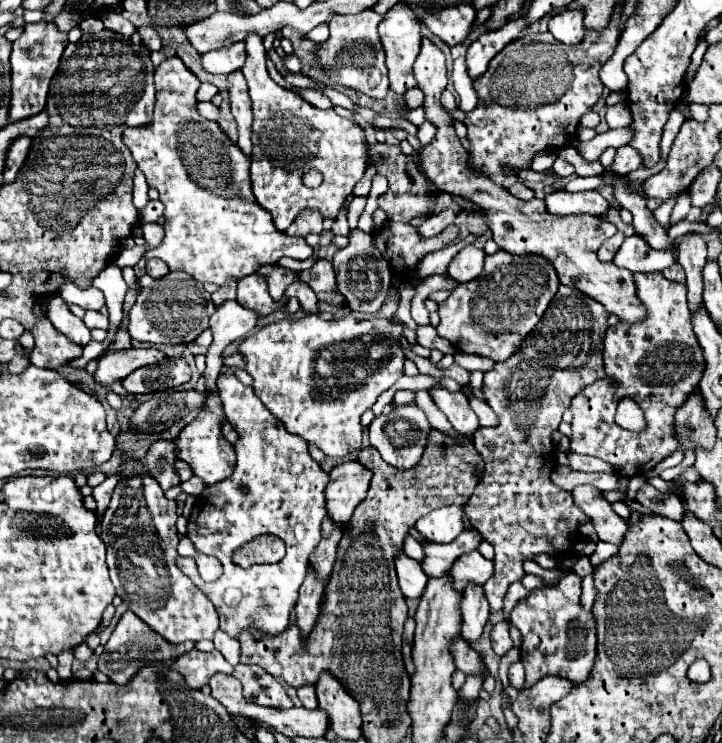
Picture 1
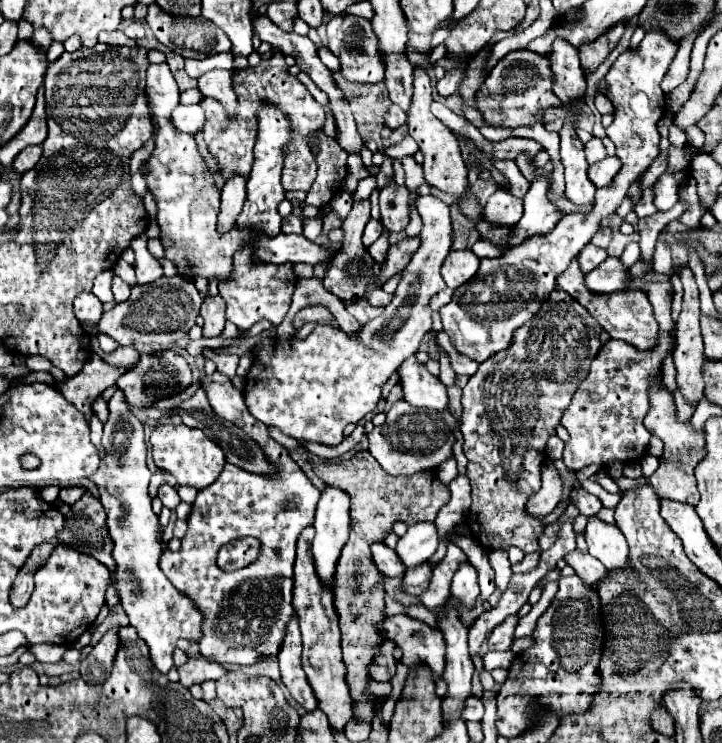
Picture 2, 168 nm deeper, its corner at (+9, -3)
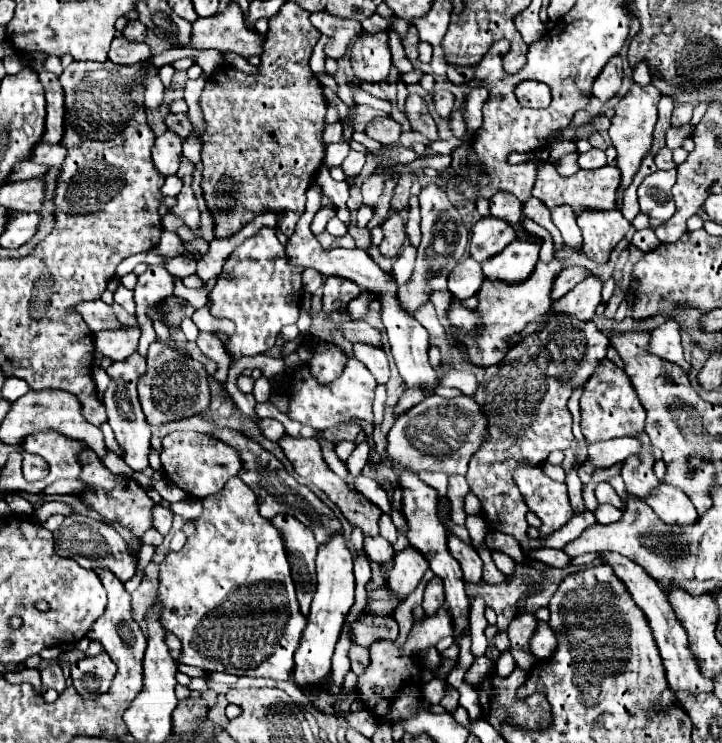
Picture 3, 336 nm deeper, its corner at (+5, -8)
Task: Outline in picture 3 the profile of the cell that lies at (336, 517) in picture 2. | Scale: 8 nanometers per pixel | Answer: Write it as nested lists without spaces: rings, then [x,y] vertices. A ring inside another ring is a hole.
[[[337,531],[337,535],[333,535],[333,539],[325,543],[325,547],[319,545],[317,551],[317,591],[311,603],[307,629],[303,631],[301,645],[295,651],[295,679],[299,687],[305,685],[319,687],[321,679],[331,671],[331,657],[341,633],[343,619],[353,605],[353,591],[355,591],[353,555],[347,547],[347,539],[343,537],[341,531]]]

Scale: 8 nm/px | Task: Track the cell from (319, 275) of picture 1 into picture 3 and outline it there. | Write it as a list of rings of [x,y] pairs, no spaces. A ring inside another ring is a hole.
[[[353,343],[353,357],[357,357],[365,367],[373,373],[377,383],[385,385],[389,381],[389,363],[387,355],[381,347],[369,345],[369,343]]]

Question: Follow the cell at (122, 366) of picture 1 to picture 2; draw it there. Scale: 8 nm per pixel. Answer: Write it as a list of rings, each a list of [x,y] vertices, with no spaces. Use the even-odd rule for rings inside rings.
[[[97,354],[91,356],[91,360],[85,364],[81,374],[67,378],[63,382],[55,382],[53,388],[65,396],[67,402],[71,402],[87,422],[91,422],[93,410],[91,402],[109,386],[113,386],[119,378],[121,370],[115,370],[107,362],[103,362]]]

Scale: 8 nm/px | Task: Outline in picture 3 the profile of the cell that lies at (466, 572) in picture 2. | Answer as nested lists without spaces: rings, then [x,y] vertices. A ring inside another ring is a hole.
[[[451,535],[451,539],[449,539],[449,551],[451,551],[451,555],[459,561],[461,571],[463,571],[463,579],[465,579],[467,583],[479,585],[479,583],[483,581],[483,579],[481,579],[483,561],[481,561],[479,553],[477,553],[471,545],[459,541],[459,539],[453,537],[453,535]]]

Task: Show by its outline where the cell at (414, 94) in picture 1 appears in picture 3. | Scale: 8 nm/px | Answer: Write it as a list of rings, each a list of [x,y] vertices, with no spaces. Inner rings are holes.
[[[379,115],[367,125],[365,133],[383,145],[393,145],[399,141],[401,125],[395,119],[391,119],[389,115]]]

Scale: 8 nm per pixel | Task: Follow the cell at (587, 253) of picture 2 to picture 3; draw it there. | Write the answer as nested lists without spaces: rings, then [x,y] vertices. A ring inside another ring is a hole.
[[[567,267],[567,269],[563,269],[559,275],[557,275],[557,279],[555,279],[555,283],[553,283],[553,299],[557,301],[557,299],[561,299],[565,293],[569,293],[577,283],[581,283],[583,279],[587,279],[591,273],[585,269],[585,267]]]

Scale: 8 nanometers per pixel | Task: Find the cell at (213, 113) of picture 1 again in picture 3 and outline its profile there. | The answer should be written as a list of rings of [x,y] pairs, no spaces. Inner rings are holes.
[[[165,131],[155,139],[153,147],[153,163],[161,175],[175,175],[179,169],[181,155],[181,137],[173,135],[173,131]]]

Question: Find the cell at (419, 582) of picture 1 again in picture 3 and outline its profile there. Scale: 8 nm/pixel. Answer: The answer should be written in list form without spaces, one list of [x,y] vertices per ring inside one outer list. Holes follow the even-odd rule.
[[[365,537],[365,553],[377,565],[389,565],[395,557],[395,549],[383,537]]]

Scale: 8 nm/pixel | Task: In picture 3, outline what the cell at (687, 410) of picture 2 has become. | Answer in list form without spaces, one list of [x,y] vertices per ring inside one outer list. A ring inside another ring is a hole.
[[[669,317],[663,325],[659,325],[655,329],[655,337],[651,337],[651,351],[655,351],[655,355],[667,359],[667,361],[677,361],[681,368],[689,374],[691,364],[689,364],[683,355],[681,349],[681,335],[679,335],[679,321]]]

